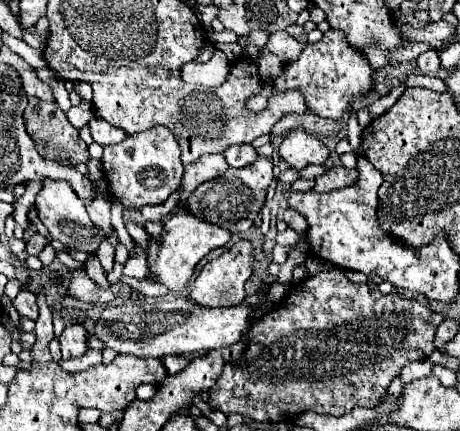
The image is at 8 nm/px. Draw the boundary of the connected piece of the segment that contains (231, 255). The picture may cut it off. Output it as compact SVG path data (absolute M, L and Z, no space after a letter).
M238 241L230 251L220 255L218 259L212 259L204 265L200 275L192 283L192 291L188 293L188 301L204 307L228 307L228 305L240 305L246 297L244 283L252 275L252 245L250 241Z

